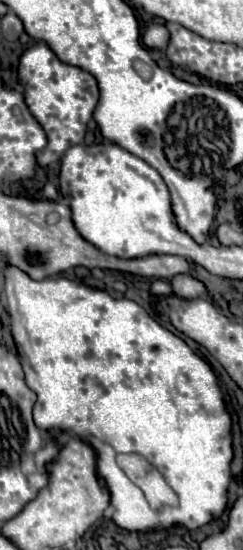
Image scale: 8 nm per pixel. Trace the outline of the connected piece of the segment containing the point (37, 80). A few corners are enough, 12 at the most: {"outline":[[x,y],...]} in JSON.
{"outline":[[28,48],[18,80],[48,168],[82,144],[98,102],[92,74]]}

